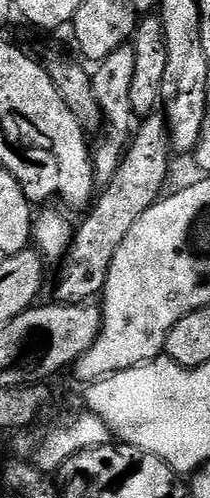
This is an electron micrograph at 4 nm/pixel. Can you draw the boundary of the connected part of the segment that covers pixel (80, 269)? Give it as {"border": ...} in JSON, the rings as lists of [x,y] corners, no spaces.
{"border":[[[156,111],[150,117],[142,118],[126,146],[123,159],[119,163],[119,170],[111,181],[102,186],[97,200],[86,212],[87,218],[80,223],[79,230],[74,230],[71,244],[67,247],[67,254],[63,256],[58,266],[59,282],[55,285],[54,297],[58,304],[79,305],[82,301],[90,301],[102,294],[109,275],[109,263],[113,263],[113,255],[117,255],[117,247],[121,247],[121,239],[129,235],[129,227],[133,227],[133,223],[137,223],[137,219],[141,219],[141,215],[145,215],[145,211],[149,211],[149,207],[153,207],[164,192],[163,184],[166,183],[167,172],[171,169],[171,153],[173,154],[173,146],[171,133],[167,130],[166,116]]]}

